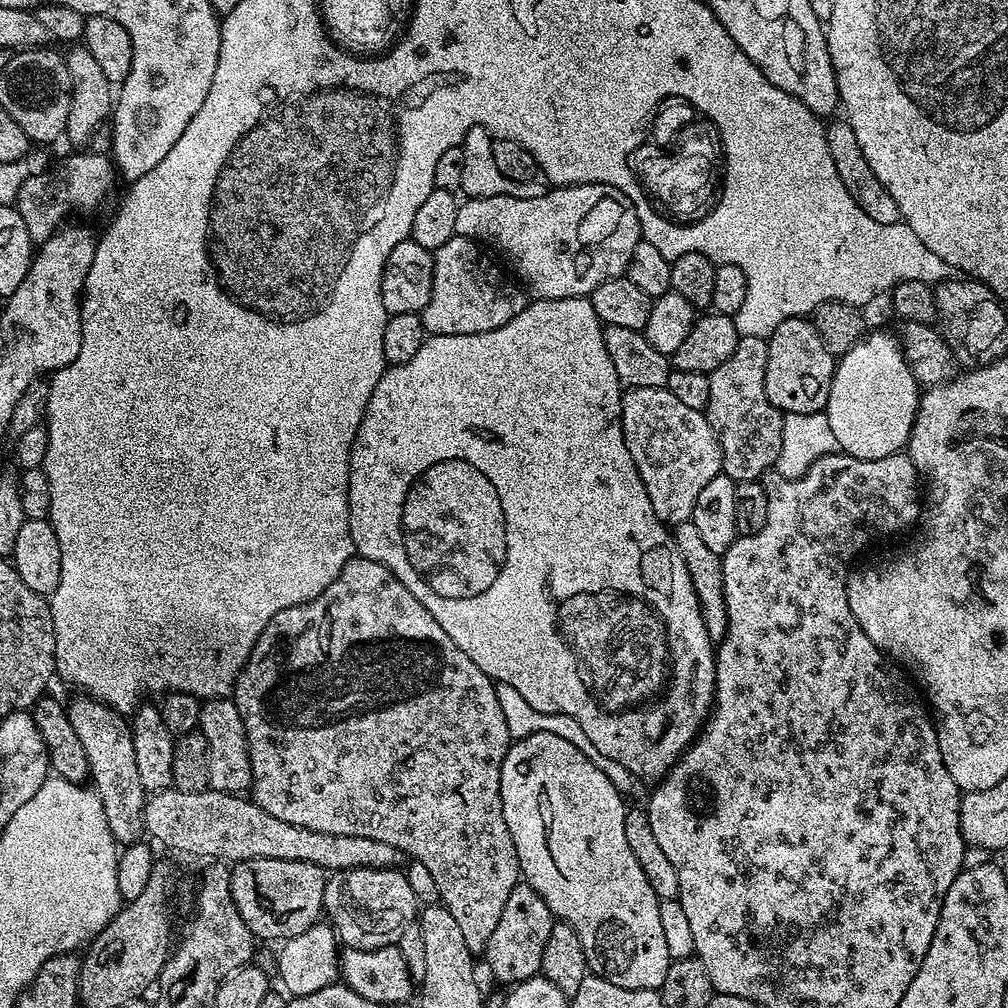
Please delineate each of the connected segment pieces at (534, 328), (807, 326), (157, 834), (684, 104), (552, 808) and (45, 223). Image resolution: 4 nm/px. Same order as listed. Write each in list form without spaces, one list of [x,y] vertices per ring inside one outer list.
[[[575,296],[574,298],[558,298],[557,300],[537,300],[525,303],[522,314],[510,318],[506,326],[498,326],[498,330],[490,330],[482,334],[462,334],[461,336],[433,336],[425,339],[422,350],[410,358],[410,362],[393,364],[385,367],[378,386],[374,386],[374,394],[370,394],[370,402],[366,406],[366,414],[358,426],[358,434],[350,450],[350,482],[348,483],[348,513],[350,514],[350,538],[353,549],[359,555],[370,558],[370,562],[382,562],[430,610],[434,622],[450,634],[455,643],[474,657],[476,664],[484,664],[490,679],[496,684],[514,686],[534,710],[542,710],[542,714],[566,714],[582,726],[582,731],[590,742],[606,758],[614,758],[614,762],[622,762],[626,770],[637,781],[652,780],[659,782],[667,776],[676,760],[692,745],[693,740],[700,735],[711,711],[716,694],[716,653],[714,651],[714,637],[706,630],[706,622],[702,622],[702,610],[698,602],[698,594],[694,590],[694,582],[690,582],[690,570],[686,570],[686,562],[682,562],[682,554],[678,554],[675,535],[660,521],[658,514],[654,514],[654,506],[650,506],[650,494],[646,494],[646,486],[638,474],[638,466],[634,466],[634,458],[630,458],[630,450],[626,450],[626,438],[622,434],[622,406],[620,398],[622,385],[618,374],[614,374],[614,362],[610,362],[610,354],[606,354],[604,341],[604,325],[601,324],[598,314],[594,314],[591,299]]]
[[[791,316],[783,320],[767,337],[766,374],[764,389],[766,398],[779,412],[785,414],[814,414],[824,412],[830,398],[830,386],[836,373],[836,360],[826,350],[813,321],[803,316]]]
[[[175,786],[153,792],[144,802],[144,831],[160,844],[192,856],[212,856],[213,861],[237,864],[239,860],[278,858],[290,862],[310,862],[329,873],[344,868],[395,869],[402,854],[390,842],[358,838],[354,834],[322,834],[294,826],[266,814],[255,800],[230,792],[187,792]]]
[[[667,96],[666,102],[656,104],[652,120],[636,128],[636,144],[624,148],[624,168],[628,168],[632,184],[640,188],[652,216],[672,224],[672,228],[700,228],[704,220],[716,216],[720,204],[724,204],[724,192],[728,192],[728,144],[724,144],[724,132],[720,132],[720,124],[705,118],[700,104],[692,104],[688,96]]]
[[[530,734],[508,745],[508,753],[502,762],[500,789],[502,790],[502,814],[506,818],[510,838],[514,838],[514,850],[520,859],[523,879],[539,894],[542,902],[546,902],[546,906],[557,921],[569,924],[576,931],[578,942],[582,942],[582,950],[586,950],[586,962],[591,975],[606,978],[606,982],[614,982],[614,986],[623,988],[653,990],[661,988],[670,963],[666,950],[666,937],[664,937],[662,922],[658,915],[661,900],[654,894],[654,886],[646,882],[646,873],[642,871],[642,866],[638,866],[638,858],[634,858],[630,845],[626,843],[625,797],[614,786],[614,782],[610,782],[610,778],[606,778],[606,774],[602,774],[602,770],[598,770],[598,766],[594,766],[594,762],[590,762],[590,758],[582,754],[582,750],[578,750],[578,746],[570,746],[566,738],[558,738],[555,734]]]
[[[80,150],[77,156],[68,156],[57,168],[49,172],[33,171],[22,182],[14,201],[14,207],[22,214],[26,230],[30,230],[33,241],[49,240],[57,228],[65,223],[64,216],[75,212],[92,212],[104,204],[104,199],[112,192],[118,181],[118,168],[107,155]]]

